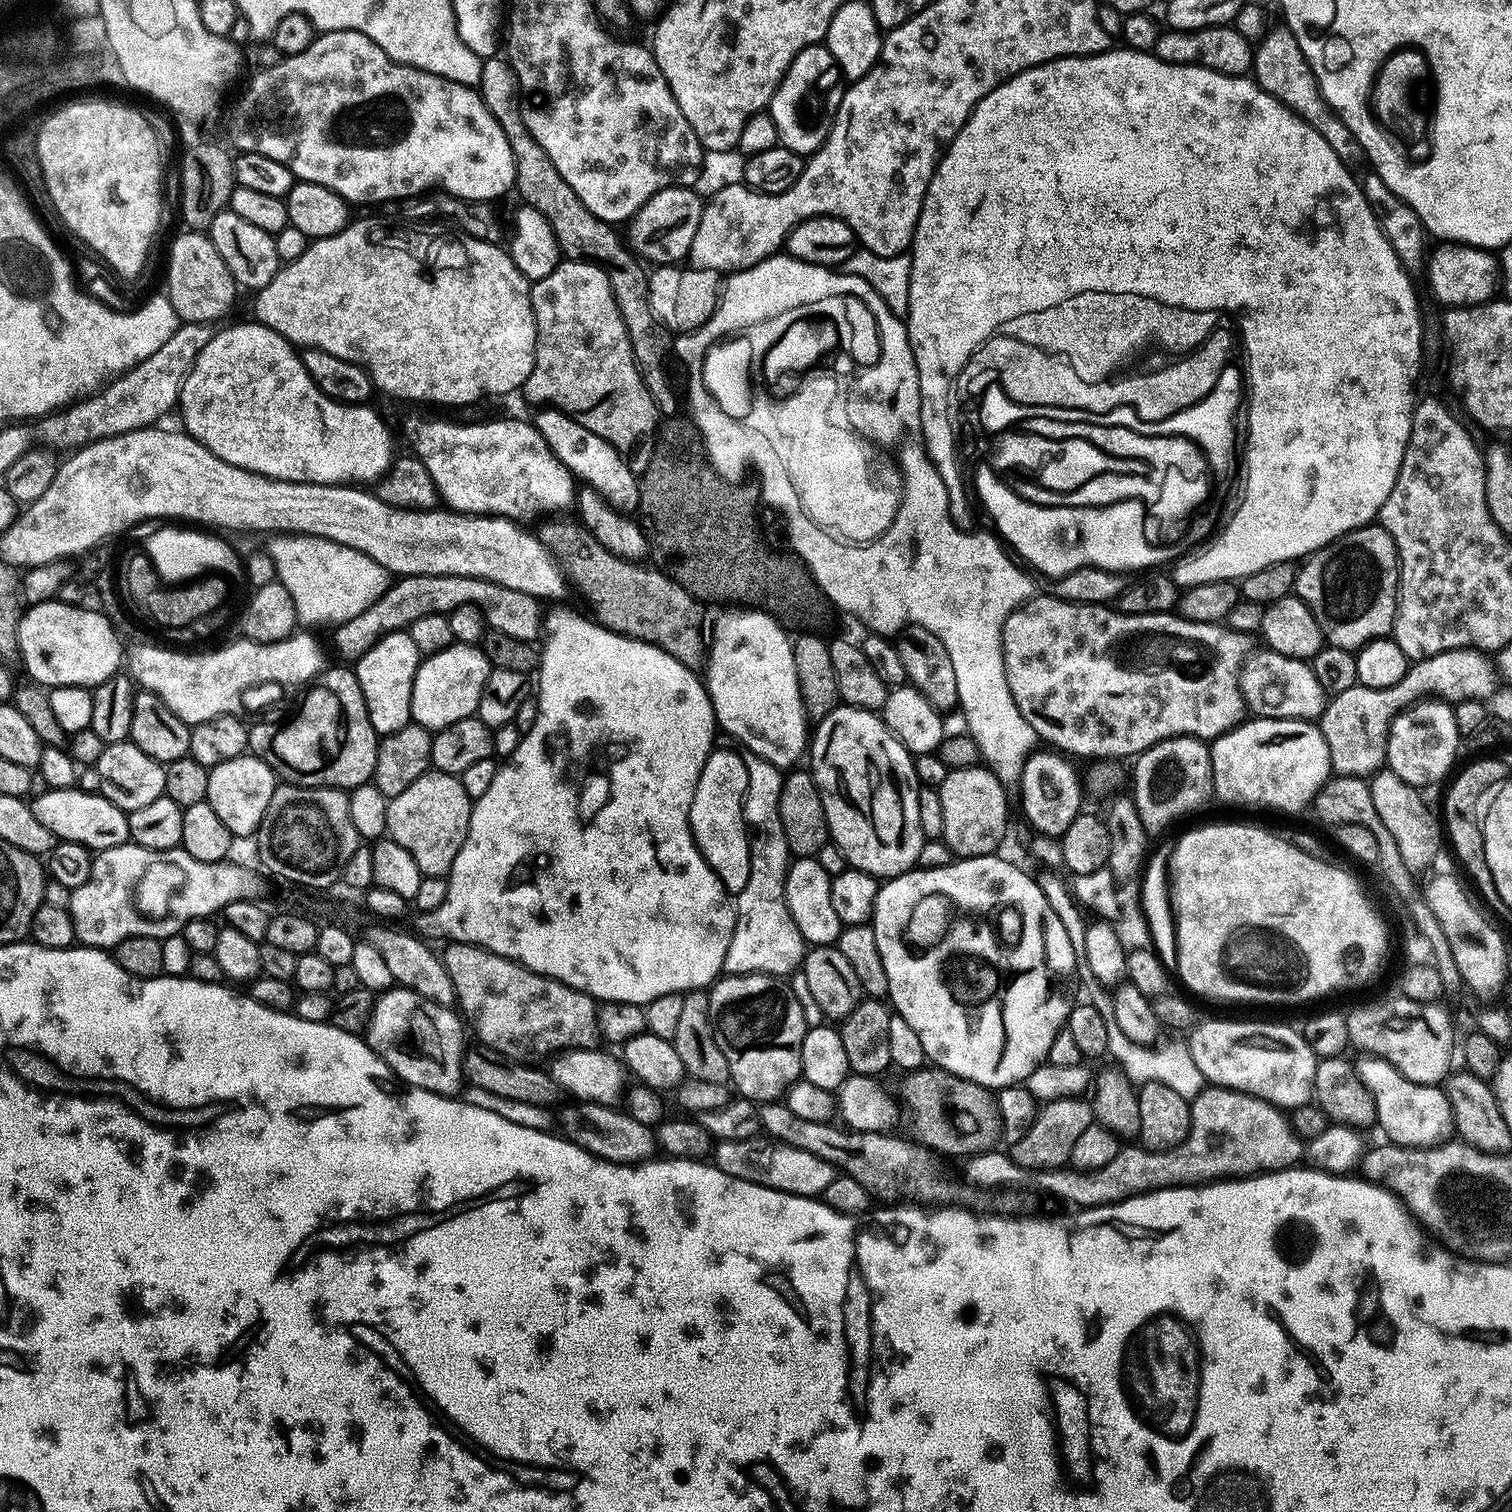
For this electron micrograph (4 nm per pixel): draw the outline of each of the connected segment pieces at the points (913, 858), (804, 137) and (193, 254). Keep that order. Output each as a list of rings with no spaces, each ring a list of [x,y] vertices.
[[[841,703],[815,725],[810,736],[810,760],[811,756],[810,771],[822,798],[822,810],[826,810],[829,837],[848,859],[848,867],[877,878],[900,876],[917,867],[925,841],[918,818],[921,785],[916,779],[913,753],[898,742],[883,719],[877,713]]]
[[[823,44],[803,48],[786,70],[778,90],[772,95],[770,115],[778,126],[780,144],[792,152],[811,154],[828,141],[836,123],[836,111],[842,102],[842,73],[834,54]]]
[[[184,230],[184,233],[172,244],[168,252],[168,301],[174,306],[175,319],[185,324],[207,324],[226,315],[236,300],[238,285],[236,279],[230,274],[226,262],[222,262],[222,254],[214,250],[214,242],[207,234],[200,230]]]

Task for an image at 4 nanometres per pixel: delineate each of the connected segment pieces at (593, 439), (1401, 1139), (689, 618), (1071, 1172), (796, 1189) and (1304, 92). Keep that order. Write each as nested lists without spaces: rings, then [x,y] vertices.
[[[544,406],[534,419],[534,427],[540,431],[540,436],[546,446],[561,464],[568,469],[573,477],[584,480],[585,485],[591,486],[602,493],[617,509],[625,514],[632,514],[640,506],[640,481],[637,473],[630,470],[627,459],[620,455],[610,442],[598,438],[594,430],[586,430],[576,421],[575,416],[553,406]]]
[[[1364,1054],[1361,1060],[1355,1061],[1356,1074],[1361,1082],[1370,1092],[1376,1107],[1376,1124],[1384,1127],[1384,1132],[1398,1146],[1409,1146],[1411,1148],[1431,1148],[1435,1145],[1445,1143],[1453,1135],[1454,1125],[1452,1122],[1452,1111],[1450,1110],[1448,1098],[1443,1089],[1431,1084],[1415,1084],[1398,1071],[1390,1062],[1376,1055]]]
[[[560,518],[541,519],[544,521],[540,529],[535,529],[534,535],[557,561],[562,562],[567,573],[589,592],[603,616],[605,627],[632,640],[656,644],[689,666],[695,665],[695,660],[705,655],[706,636],[700,633],[701,605],[696,597],[659,568],[627,560],[606,550],[606,546],[602,546],[602,542],[598,542],[579,519],[556,519]]]
[[[1219,1086],[1205,1087],[1203,1092],[1190,1101],[1190,1128],[1186,1138],[1173,1148],[1153,1150],[1143,1146],[1136,1148],[1121,1147],[1120,1153],[1106,1166],[1101,1168],[1024,1168],[1016,1164],[1007,1151],[978,1152],[967,1157],[964,1176],[976,1188],[1029,1188],[1032,1192],[1041,1192],[1044,1196],[1053,1196],[1064,1204],[1072,1204],[1077,1209],[1097,1208],[1100,1204],[1116,1204],[1127,1196],[1136,1196],[1139,1192],[1149,1192],[1153,1188],[1181,1188],[1184,1184],[1207,1184],[1229,1178],[1258,1176],[1265,1172],[1282,1172],[1301,1163],[1305,1159],[1306,1144],[1292,1127],[1292,1121],[1276,1105],[1266,1102],[1249,1092],[1235,1092],[1233,1088]]]
[[[767,1134],[716,1140],[710,1160],[718,1170],[722,1170],[722,1174],[730,1174],[730,1178],[742,1178],[742,1182],[754,1182],[786,1194],[813,1198],[823,1197],[826,1186],[830,1186],[838,1174],[837,1166],[826,1162],[826,1158],[818,1158],[818,1154],[809,1154],[807,1150],[798,1150],[798,1146],[774,1140]]]
[[[1269,27],[1255,45],[1251,75],[1260,88],[1266,90],[1266,94],[1270,94],[1278,102],[1285,104],[1298,118],[1314,126],[1314,130],[1318,130],[1318,134],[1322,134],[1322,138],[1330,142],[1330,150],[1334,150],[1340,160],[1352,162],[1362,152],[1356,141],[1356,133],[1349,130],[1348,124],[1342,122],[1340,115],[1326,102],[1314,70],[1306,54],[1302,54],[1302,46],[1298,46],[1298,38],[1294,38],[1288,27],[1279,27]]]

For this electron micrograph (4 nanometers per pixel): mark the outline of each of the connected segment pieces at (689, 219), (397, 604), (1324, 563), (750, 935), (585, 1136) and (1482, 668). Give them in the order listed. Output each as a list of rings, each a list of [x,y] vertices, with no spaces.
[[[695,187],[667,188],[654,194],[654,198],[650,198],[636,211],[627,225],[626,240],[637,257],[645,261],[653,260],[652,264],[656,266],[675,265],[687,257],[694,236],[698,234],[705,206],[705,201],[702,196],[700,200],[696,191]]]
[[[401,576],[365,612],[348,620],[351,630],[346,638],[346,643],[349,642],[346,656],[350,662],[355,662],[386,634],[403,632],[418,622],[418,618],[426,618],[426,614],[447,616],[458,610],[458,606],[471,604],[482,610],[485,625],[493,632],[529,642],[536,642],[540,636],[540,627],[544,624],[541,601],[530,594],[522,594],[522,590],[510,590],[510,586],[483,580],[480,576]]]
[[[1373,522],[1339,536],[1307,557],[1296,573],[1294,592],[1306,602],[1331,647],[1359,650],[1393,631],[1399,587],[1400,559],[1394,538]]]
[[[745,751],[743,757],[746,771],[749,775],[749,785],[746,786],[744,798],[744,820],[750,829],[749,856],[750,878],[747,879],[746,888],[735,897],[736,925],[730,942],[730,950],[724,959],[724,972],[728,974],[747,974],[749,972],[763,972],[777,978],[787,977],[787,972],[792,972],[801,967],[806,955],[806,941],[794,926],[794,918],[790,918],[790,910],[786,906],[786,874],[790,863],[790,853],[786,834],[782,830],[782,818],[778,814],[778,798],[782,790],[784,776],[781,769],[775,768],[753,752]]]
[[[588,1101],[582,1103],[568,1102],[556,1116],[560,1124],[559,1131],[565,1139],[578,1145],[592,1156],[600,1160],[616,1164],[637,1164],[647,1161],[654,1152],[654,1138],[648,1128],[636,1122],[625,1111],[618,1112],[615,1107],[605,1104],[594,1104]]]
[[[1455,648],[1415,661],[1399,684],[1389,688],[1367,688],[1359,682],[1350,690],[1331,697],[1325,703],[1318,723],[1322,738],[1330,750],[1332,771],[1337,776],[1371,777],[1388,755],[1388,727],[1401,708],[1433,694],[1448,702],[1491,698],[1501,687],[1498,664],[1489,653],[1478,648]]]

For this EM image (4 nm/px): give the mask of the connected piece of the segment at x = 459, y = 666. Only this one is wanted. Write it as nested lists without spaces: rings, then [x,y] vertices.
[[[451,644],[446,650],[421,659],[412,691],[412,720],[429,730],[439,730],[476,715],[490,665],[479,647]]]

